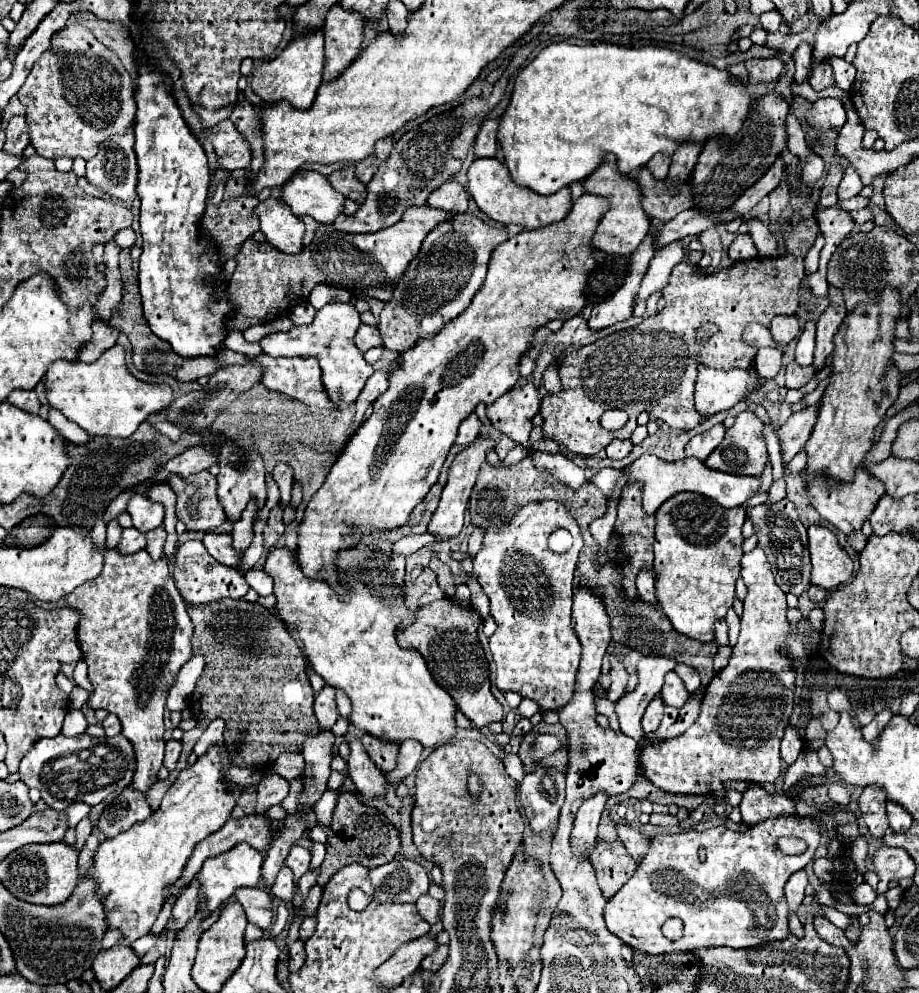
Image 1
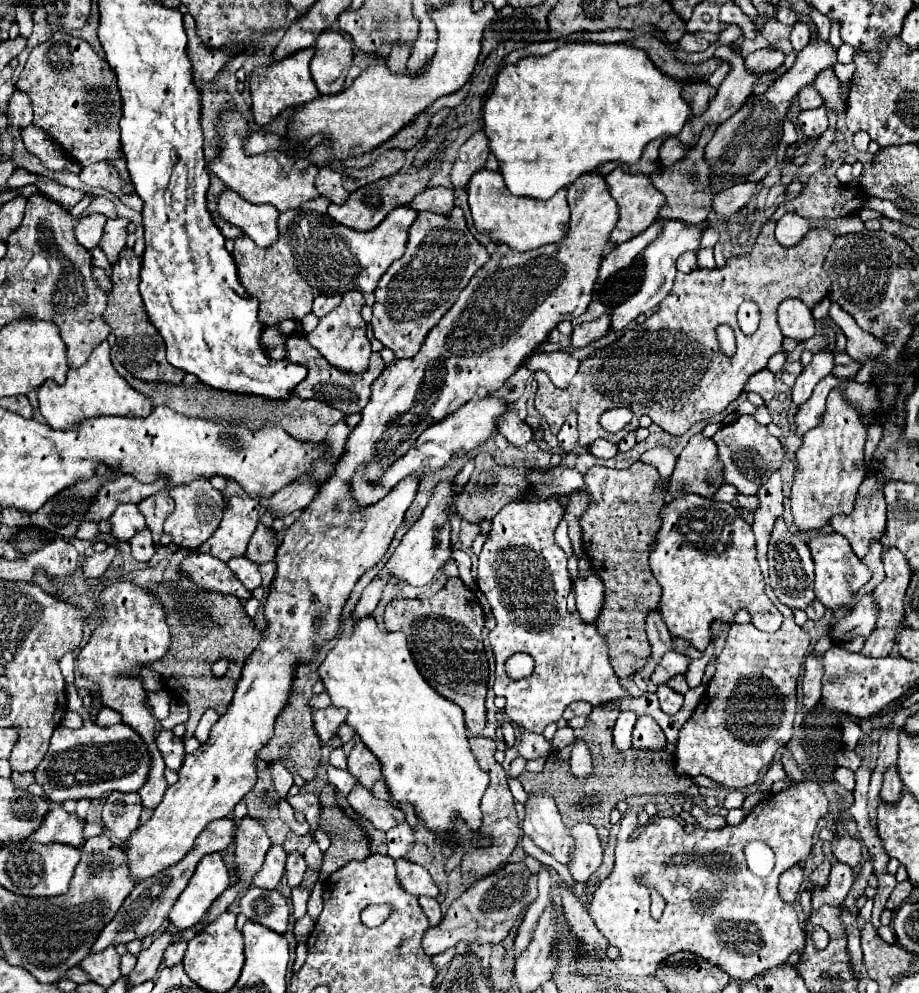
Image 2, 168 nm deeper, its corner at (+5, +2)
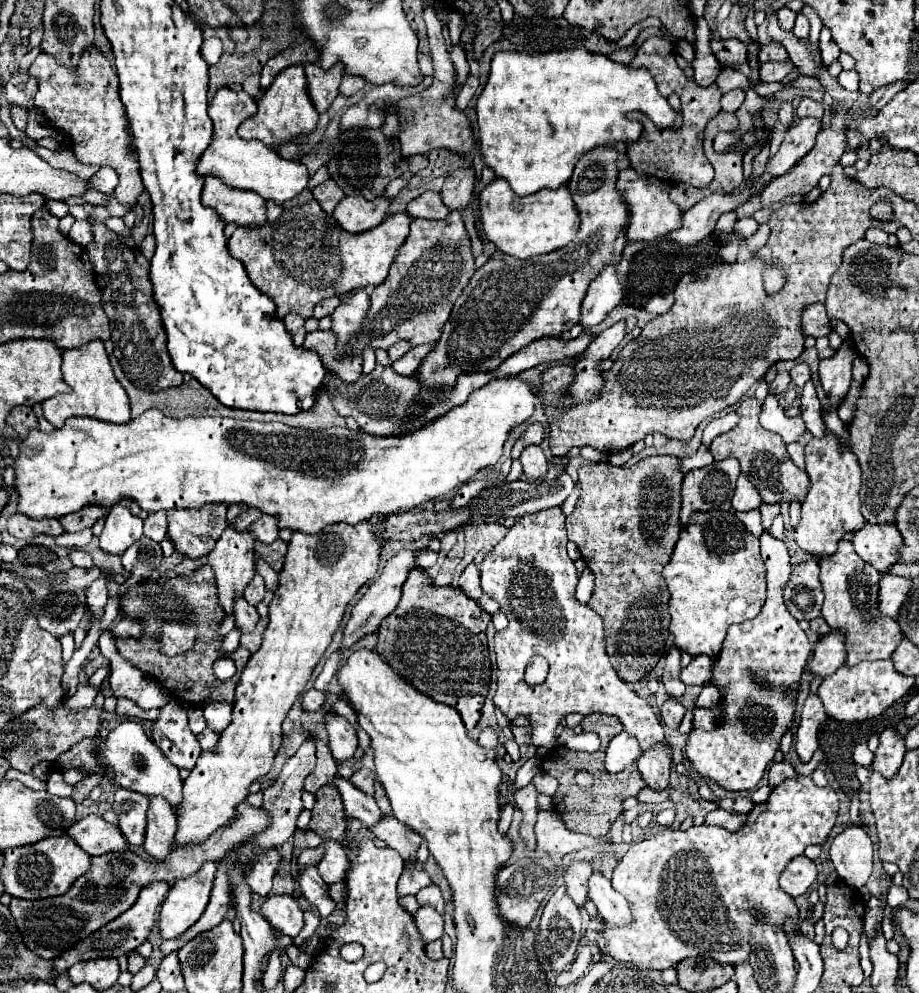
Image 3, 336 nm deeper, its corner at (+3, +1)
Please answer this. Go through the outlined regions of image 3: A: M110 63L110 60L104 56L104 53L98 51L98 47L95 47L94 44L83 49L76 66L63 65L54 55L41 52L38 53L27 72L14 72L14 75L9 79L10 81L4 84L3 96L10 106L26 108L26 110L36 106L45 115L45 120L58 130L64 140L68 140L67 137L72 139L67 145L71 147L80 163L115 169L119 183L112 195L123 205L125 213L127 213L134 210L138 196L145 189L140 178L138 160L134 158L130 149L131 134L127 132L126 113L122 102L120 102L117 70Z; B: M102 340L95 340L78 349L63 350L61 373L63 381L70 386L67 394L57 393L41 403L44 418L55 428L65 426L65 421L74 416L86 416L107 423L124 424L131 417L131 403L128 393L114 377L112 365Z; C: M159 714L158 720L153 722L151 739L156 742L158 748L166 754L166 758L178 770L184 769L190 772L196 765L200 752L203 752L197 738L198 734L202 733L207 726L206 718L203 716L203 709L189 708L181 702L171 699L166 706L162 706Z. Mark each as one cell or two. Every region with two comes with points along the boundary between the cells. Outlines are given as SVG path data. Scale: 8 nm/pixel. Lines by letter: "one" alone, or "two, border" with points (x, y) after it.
A: two, border (27, 71), (37, 82), (37, 90), (33, 99), (35, 105)
B: one
C: two, border (189, 708), (186, 712), (187, 726), (197, 735)

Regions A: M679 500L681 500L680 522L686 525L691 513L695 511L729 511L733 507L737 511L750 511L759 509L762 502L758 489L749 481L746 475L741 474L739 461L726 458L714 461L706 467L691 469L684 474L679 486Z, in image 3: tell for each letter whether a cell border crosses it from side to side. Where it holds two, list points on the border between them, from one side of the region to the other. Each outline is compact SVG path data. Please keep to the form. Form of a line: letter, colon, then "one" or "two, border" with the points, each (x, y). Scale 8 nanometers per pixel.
A: two, border (741, 474), (736, 479), (734, 485), (731, 499), (732, 506)

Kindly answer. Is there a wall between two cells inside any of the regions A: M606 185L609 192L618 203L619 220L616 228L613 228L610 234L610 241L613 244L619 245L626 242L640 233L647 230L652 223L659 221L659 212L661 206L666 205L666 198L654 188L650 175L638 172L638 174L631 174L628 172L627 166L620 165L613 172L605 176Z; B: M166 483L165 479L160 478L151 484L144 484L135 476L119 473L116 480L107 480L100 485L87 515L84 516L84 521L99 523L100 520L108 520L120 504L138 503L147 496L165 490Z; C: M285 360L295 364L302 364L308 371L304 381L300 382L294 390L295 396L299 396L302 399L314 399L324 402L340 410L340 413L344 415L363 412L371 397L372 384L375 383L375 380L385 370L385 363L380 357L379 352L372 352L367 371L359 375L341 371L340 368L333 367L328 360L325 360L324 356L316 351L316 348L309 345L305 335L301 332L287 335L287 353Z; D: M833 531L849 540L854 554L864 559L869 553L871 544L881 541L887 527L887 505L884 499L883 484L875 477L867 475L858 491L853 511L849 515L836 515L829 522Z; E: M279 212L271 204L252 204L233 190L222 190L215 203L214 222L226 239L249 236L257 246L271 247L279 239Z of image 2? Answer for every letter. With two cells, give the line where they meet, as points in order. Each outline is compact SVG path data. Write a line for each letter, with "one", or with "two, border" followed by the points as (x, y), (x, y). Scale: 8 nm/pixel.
A: one
B: one
C: one
D: one
E: two, border (215, 214), (235, 225), (243, 234)

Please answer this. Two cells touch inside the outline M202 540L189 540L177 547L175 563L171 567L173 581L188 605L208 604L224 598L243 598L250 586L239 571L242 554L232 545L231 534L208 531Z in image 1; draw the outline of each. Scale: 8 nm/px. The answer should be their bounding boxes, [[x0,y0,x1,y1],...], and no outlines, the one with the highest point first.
[[202,531,242,569],[171,540,250,605]]

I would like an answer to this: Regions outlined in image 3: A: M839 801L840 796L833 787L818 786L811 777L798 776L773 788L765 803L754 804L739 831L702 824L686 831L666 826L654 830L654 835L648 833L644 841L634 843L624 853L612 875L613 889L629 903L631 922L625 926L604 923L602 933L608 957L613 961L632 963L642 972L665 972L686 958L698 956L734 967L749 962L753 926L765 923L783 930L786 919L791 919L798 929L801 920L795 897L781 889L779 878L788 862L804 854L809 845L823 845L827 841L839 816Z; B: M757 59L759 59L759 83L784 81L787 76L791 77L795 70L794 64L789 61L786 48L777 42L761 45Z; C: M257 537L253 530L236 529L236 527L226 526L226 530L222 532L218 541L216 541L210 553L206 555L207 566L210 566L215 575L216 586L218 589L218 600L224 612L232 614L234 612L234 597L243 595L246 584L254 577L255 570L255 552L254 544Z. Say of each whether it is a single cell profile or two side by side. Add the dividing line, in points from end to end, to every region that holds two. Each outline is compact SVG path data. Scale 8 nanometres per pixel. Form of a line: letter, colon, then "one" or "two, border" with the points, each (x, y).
A: one
B: two, border (788, 60), (765, 61), (759, 64)
C: one

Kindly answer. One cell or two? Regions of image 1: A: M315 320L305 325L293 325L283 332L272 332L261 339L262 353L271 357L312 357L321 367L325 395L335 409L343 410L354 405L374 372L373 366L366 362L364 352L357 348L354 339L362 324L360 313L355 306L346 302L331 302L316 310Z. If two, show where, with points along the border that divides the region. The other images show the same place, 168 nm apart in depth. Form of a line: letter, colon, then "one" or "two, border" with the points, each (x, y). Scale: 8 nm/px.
A: one

